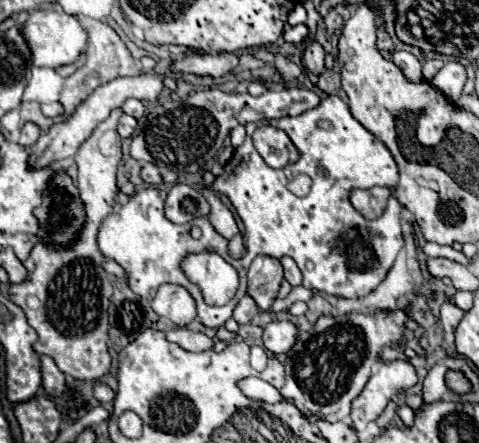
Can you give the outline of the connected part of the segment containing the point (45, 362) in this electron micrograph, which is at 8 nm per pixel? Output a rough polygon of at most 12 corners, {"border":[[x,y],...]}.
{"border":[[40,356],[42,386],[50,398],[66,392],[54,360]]}

